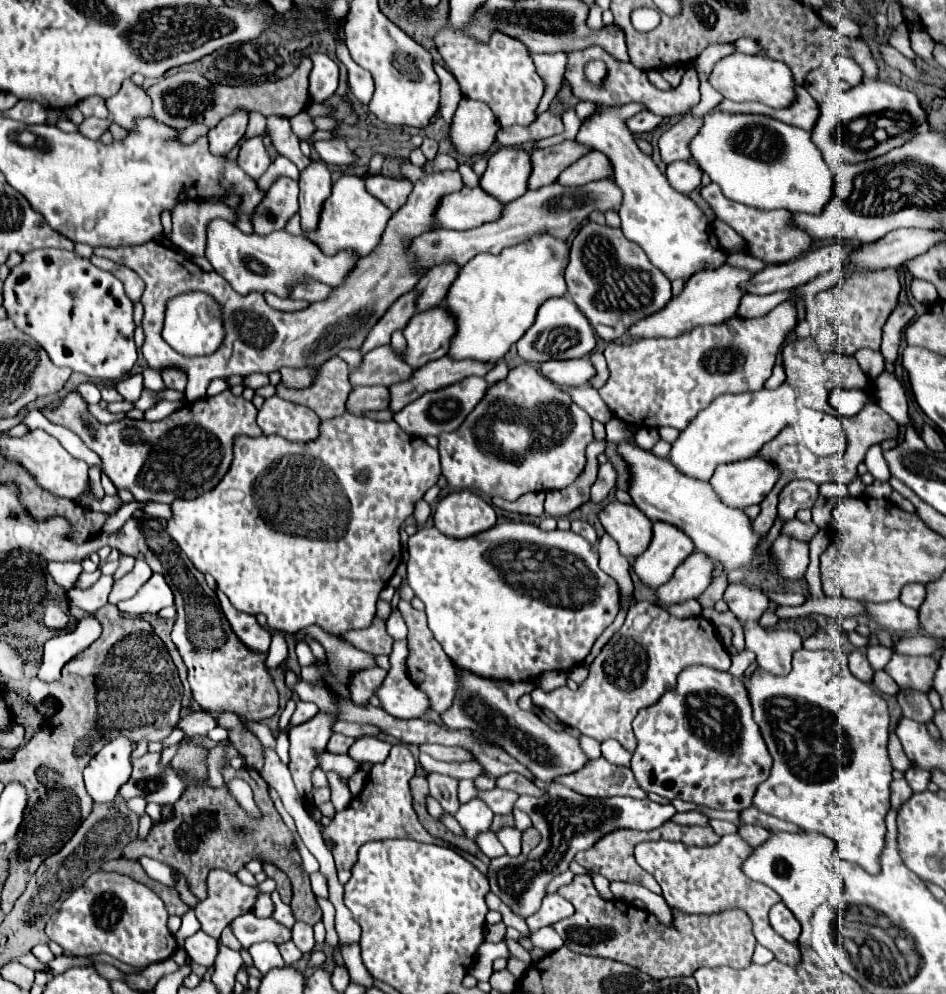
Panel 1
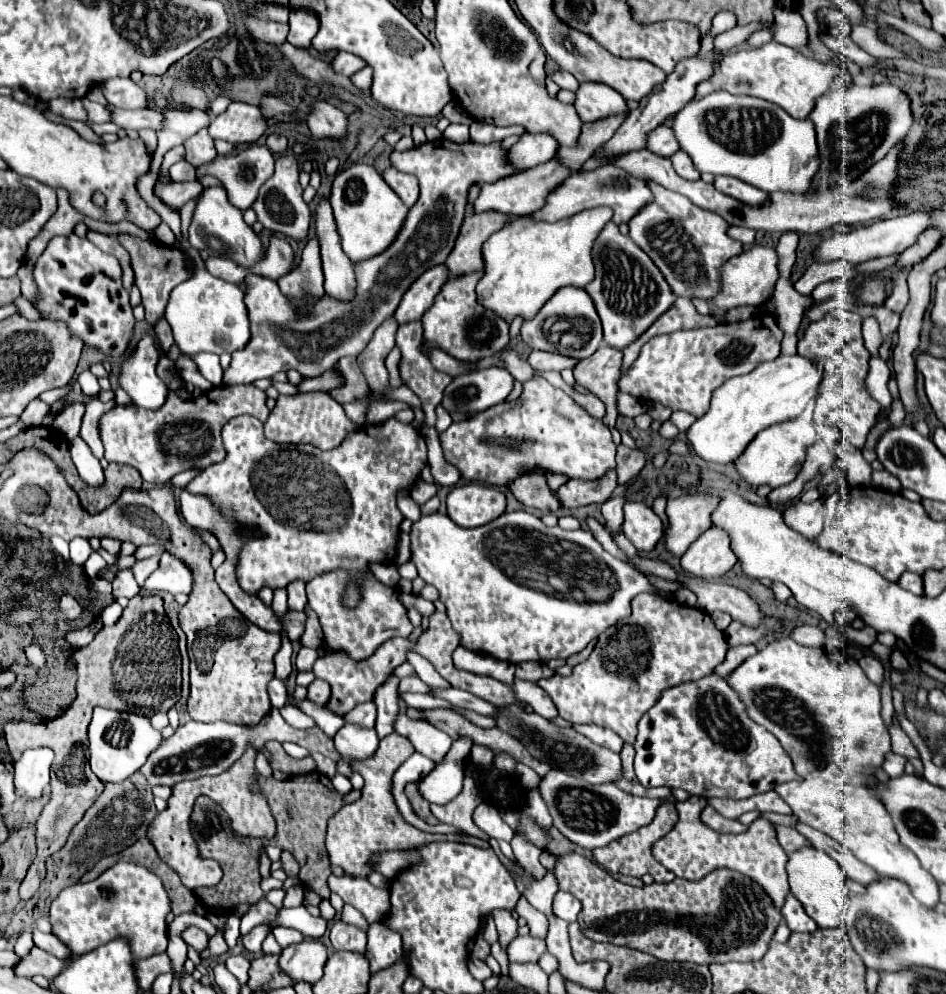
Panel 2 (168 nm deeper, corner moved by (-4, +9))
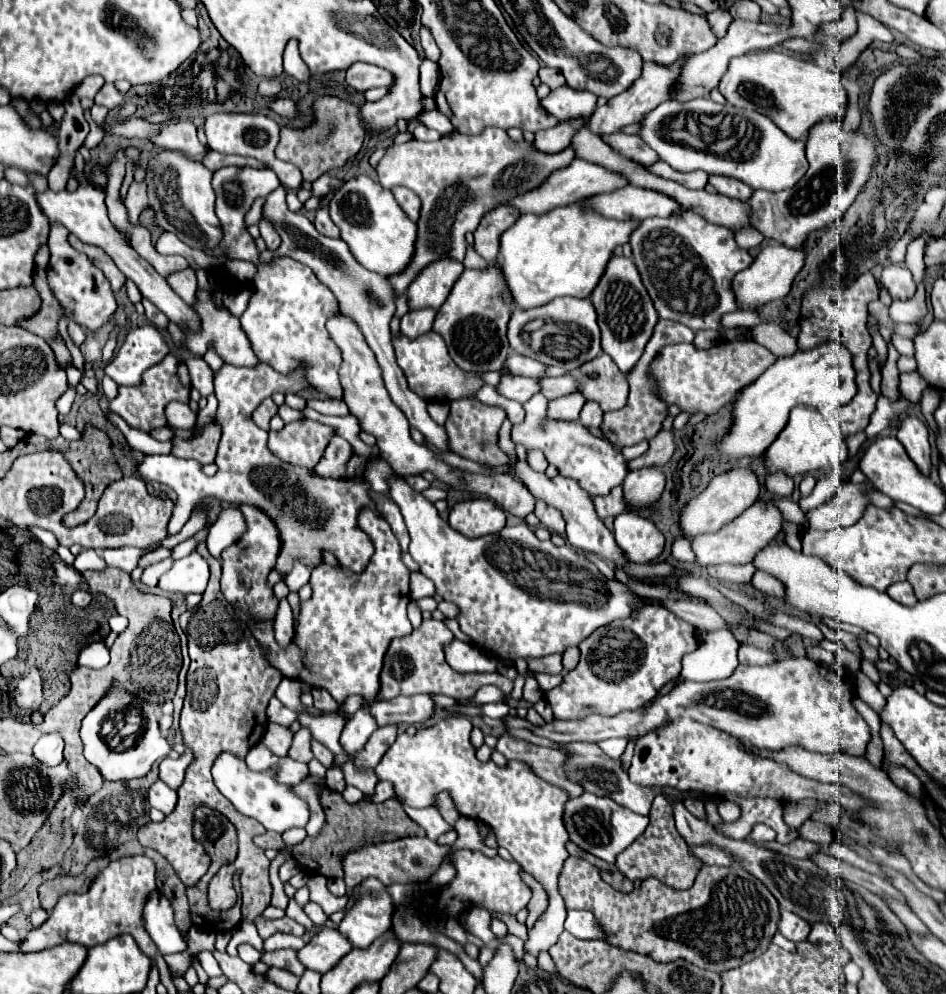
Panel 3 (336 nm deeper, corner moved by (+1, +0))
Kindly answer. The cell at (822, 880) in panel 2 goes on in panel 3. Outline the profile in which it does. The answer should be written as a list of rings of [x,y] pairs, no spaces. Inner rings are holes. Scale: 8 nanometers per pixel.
[[[817,922],[811,926],[811,934],[807,938],[811,944],[829,944],[833,940],[837,940],[837,934],[835,934],[835,928],[831,924],[825,924],[825,922]]]

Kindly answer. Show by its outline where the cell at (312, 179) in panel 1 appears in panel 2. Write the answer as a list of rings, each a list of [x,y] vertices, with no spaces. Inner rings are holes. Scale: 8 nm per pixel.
[[[322,197],[320,203],[316,205],[314,227],[316,227],[316,237],[320,243],[326,293],[336,299],[352,299],[354,289],[356,289],[352,261],[342,251],[340,235],[332,217],[332,207],[326,197]]]

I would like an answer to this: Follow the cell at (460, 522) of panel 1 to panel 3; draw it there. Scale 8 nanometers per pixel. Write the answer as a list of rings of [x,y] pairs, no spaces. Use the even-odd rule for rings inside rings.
[[[487,498],[465,500],[453,506],[449,524],[471,538],[497,534],[505,526],[505,512]]]

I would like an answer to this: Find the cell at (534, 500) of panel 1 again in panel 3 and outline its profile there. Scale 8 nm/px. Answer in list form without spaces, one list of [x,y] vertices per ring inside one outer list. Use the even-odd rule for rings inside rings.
[[[537,502],[535,508],[535,516],[541,520],[541,524],[549,530],[549,532],[557,532],[561,536],[565,536],[565,520],[561,516],[561,512],[545,502]]]

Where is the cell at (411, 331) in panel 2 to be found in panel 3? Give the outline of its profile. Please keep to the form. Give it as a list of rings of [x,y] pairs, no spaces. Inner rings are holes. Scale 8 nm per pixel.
[[[421,308],[421,310],[411,310],[401,318],[401,332],[405,336],[421,336],[423,332],[429,332],[433,326],[433,320],[437,316],[435,308]]]

